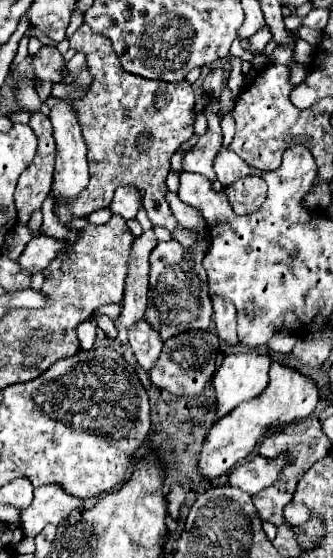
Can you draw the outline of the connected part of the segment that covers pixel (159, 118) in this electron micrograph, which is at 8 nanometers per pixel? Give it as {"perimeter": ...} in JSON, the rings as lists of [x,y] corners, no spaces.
{"perimeter":[[[85,22],[69,38],[69,44],[71,44],[71,48],[87,56],[87,70],[89,70],[89,74],[93,78],[87,92],[85,92],[85,96],[73,100],[77,122],[81,126],[81,134],[85,138],[87,150],[89,150],[87,160],[89,160],[89,174],[91,174],[89,186],[81,192],[81,196],[73,204],[73,214],[77,218],[85,218],[85,216],[89,216],[91,212],[95,212],[99,208],[109,207],[115,188],[125,186],[125,184],[133,184],[139,190],[143,190],[143,194],[145,194],[143,208],[147,210],[147,216],[149,216],[151,224],[153,226],[163,226],[169,232],[175,232],[179,222],[175,220],[175,216],[173,216],[173,212],[169,208],[169,202],[165,198],[167,192],[169,192],[165,180],[167,180],[167,174],[169,174],[169,160],[171,160],[173,152],[193,136],[195,98],[193,98],[191,84],[187,80],[181,80],[181,82],[143,80],[141,76],[125,72],[123,66],[119,64],[119,58],[115,56],[115,50],[111,48],[111,40],[107,40],[105,36],[95,34]]]}

